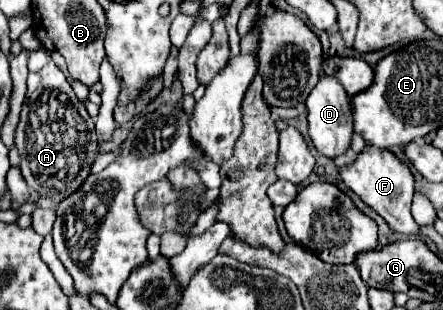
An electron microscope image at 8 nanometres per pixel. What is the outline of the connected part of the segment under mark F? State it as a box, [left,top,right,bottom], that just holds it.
[339,146,419,236]

